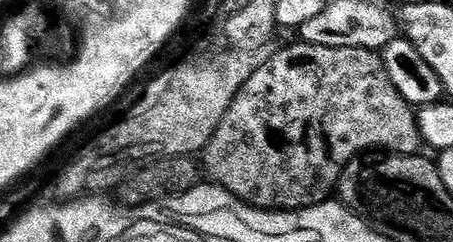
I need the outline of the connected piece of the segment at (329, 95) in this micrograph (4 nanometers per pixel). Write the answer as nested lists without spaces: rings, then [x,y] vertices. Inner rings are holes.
[[[302,40],[297,44],[258,65],[247,84],[234,94],[227,116],[203,151],[203,182],[221,186],[262,211],[300,211],[315,200],[328,199],[338,189],[346,166],[371,148],[389,154],[417,154],[423,146],[414,107],[389,83],[380,61],[372,62],[369,56],[353,58],[352,49],[315,46]]]

